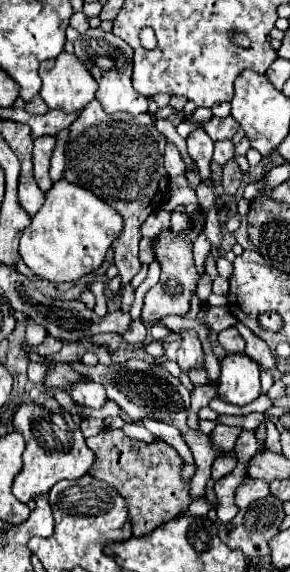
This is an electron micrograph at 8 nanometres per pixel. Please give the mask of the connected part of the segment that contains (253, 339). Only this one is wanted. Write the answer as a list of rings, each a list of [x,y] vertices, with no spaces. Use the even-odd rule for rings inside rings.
[[[236,323],[236,329],[246,339],[246,351],[244,353],[248,353],[262,369],[274,369],[274,355],[270,353],[268,345],[258,335],[254,335],[248,327],[244,327],[242,323]]]

